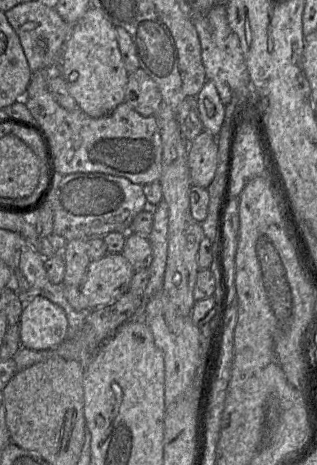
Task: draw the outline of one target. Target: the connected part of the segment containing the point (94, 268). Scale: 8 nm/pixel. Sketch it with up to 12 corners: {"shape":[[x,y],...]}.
{"shape":[[122,253],[91,261],[80,286],[89,310],[127,292],[134,273]]}

